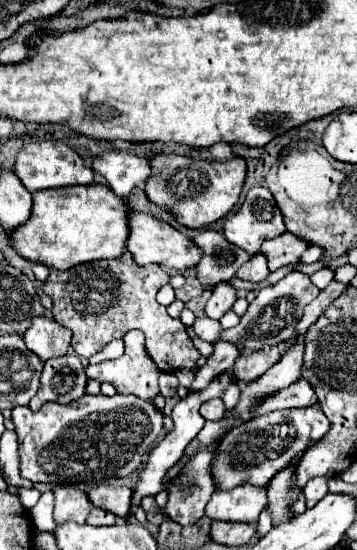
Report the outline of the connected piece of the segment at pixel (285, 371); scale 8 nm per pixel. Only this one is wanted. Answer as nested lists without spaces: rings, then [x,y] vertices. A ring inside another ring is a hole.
[[[306,334],[302,336],[296,336],[292,346],[284,352],[284,356],[278,360],[276,366],[272,366],[268,370],[268,374],[262,374],[256,382],[250,382],[242,394],[240,394],[240,402],[236,408],[232,408],[234,414],[238,414],[242,420],[248,420],[250,418],[250,408],[252,404],[262,398],[264,394],[270,394],[270,392],[276,392],[276,390],[282,390],[290,384],[294,384],[300,376],[302,376],[302,364],[304,364],[304,338]]]

